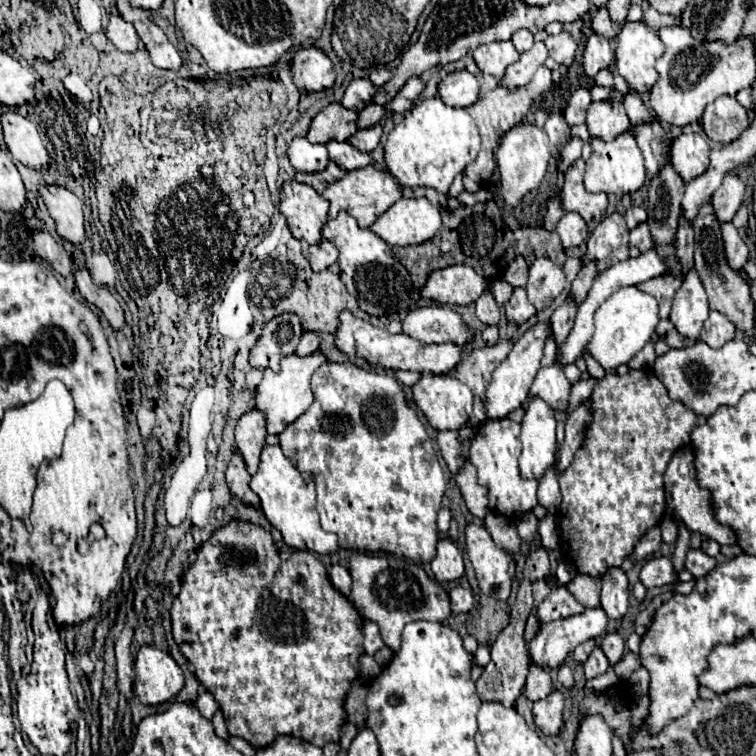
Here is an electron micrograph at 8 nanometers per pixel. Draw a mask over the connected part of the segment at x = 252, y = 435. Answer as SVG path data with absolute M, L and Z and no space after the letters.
M258 409L244 413L236 423L236 449L244 457L248 473L254 475L260 461L260 451L266 445L266 419Z

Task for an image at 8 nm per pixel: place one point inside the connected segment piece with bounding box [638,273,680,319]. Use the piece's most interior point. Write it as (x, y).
(663, 289)

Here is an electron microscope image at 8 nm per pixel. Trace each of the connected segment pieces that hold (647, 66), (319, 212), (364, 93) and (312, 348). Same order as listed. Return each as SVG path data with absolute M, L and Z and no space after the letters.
M644 21L640 23L624 23L616 41L616 71L626 79L628 87L636 93L648 93L658 81L658 73L654 69L656 59L664 53L664 43L658 37L656 29L650 29Z
M286 181L280 193L280 213L286 217L296 239L304 239L310 245L320 243L320 231L328 219L328 201L312 187L298 181Z
M352 79L350 85L344 91L342 97L342 105L352 109L352 111L360 111L364 109L368 103L372 103L372 95L374 95L376 87L368 81L368 79Z
M312 331L304 333L298 347L296 347L296 355L314 355L318 351L318 343L320 343L320 337Z

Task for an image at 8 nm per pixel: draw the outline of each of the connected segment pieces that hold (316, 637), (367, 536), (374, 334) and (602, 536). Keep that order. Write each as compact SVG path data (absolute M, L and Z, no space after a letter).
M230 521L228 525L216 529L208 541L204 541L196 551L196 561L186 567L182 577L182 591L174 599L170 609L172 615L172 633L174 641L178 643L182 655L194 665L194 675L200 685L214 695L220 711L224 713L224 721L228 733L234 737L246 739L254 749L262 749L270 745L278 735L292 735L304 739L316 747L324 747L328 743L336 743L340 737L340 727L346 721L344 713L344 699L350 689L350 683L356 679L358 673L358 655L362 653L362 629L360 629L360 615L352 607L352 603L334 589L332 581L328 579L326 567L310 553L310 551L296 551L288 561L280 559L272 535L248 521Z
M324 361L312 375L312 393L314 393L314 403L310 409L300 415L294 423L290 423L282 433L280 433L280 447L288 459L296 463L296 469L304 479L314 479L316 483L316 511L320 515L320 525L324 531L332 531L338 535L338 545L342 549L352 549L352 551L364 551L364 553L392 553L400 555L412 561L432 561L436 555L436 543L438 543L438 529L436 529L436 515L440 509L440 501L444 497L446 481L442 467L438 463L438 457L432 447L432 439L426 433L426 427L420 423L418 415L414 409L408 407L406 397L402 387L392 375L376 373L376 371L366 371L358 367L356 363L334 363L334 361Z
M350 311L338 313L338 329L334 333L334 345L354 357L364 357L370 365L382 365L386 369L406 369L418 373L450 373L464 357L464 347L456 343L442 343L442 345L424 345L408 335L392 335L386 329L374 327L364 319L354 317Z
M630 369L626 375L610 373L600 379L590 395L592 423L586 429L584 445L576 451L572 465L560 475L560 529L562 549L574 563L578 573L602 577L604 571L620 567L622 561L634 553L640 537L660 523L664 515L664 471L672 453L690 443L690 431L696 427L696 413L684 403L668 397L664 383L652 371Z

